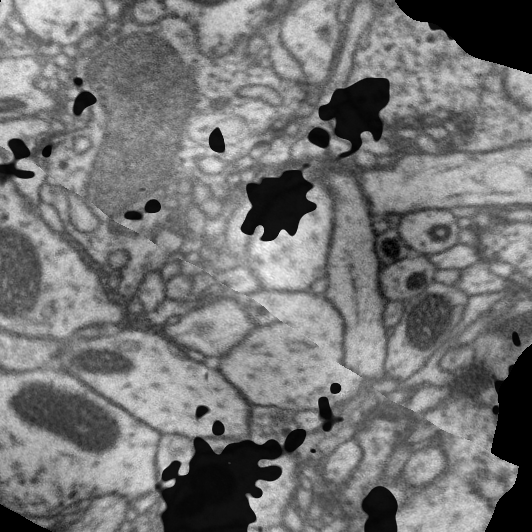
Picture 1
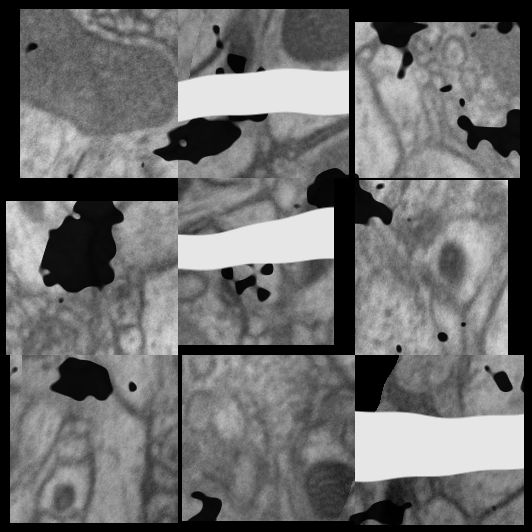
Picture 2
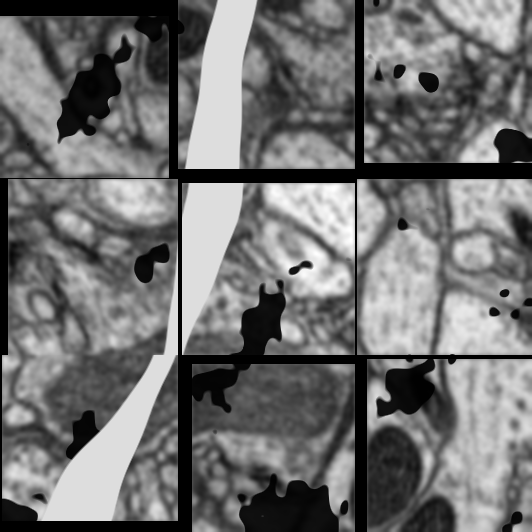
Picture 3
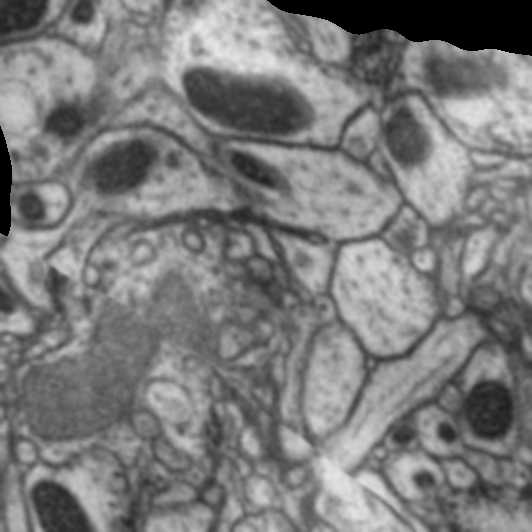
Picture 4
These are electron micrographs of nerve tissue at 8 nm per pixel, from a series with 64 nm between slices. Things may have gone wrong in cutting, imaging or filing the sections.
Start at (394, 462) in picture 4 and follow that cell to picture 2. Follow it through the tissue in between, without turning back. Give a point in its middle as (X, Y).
(63, 492)

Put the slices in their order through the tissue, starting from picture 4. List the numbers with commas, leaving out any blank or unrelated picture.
4, 1, 2, 3

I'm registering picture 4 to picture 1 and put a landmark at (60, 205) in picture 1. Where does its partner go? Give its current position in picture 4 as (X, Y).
(113, 251)

